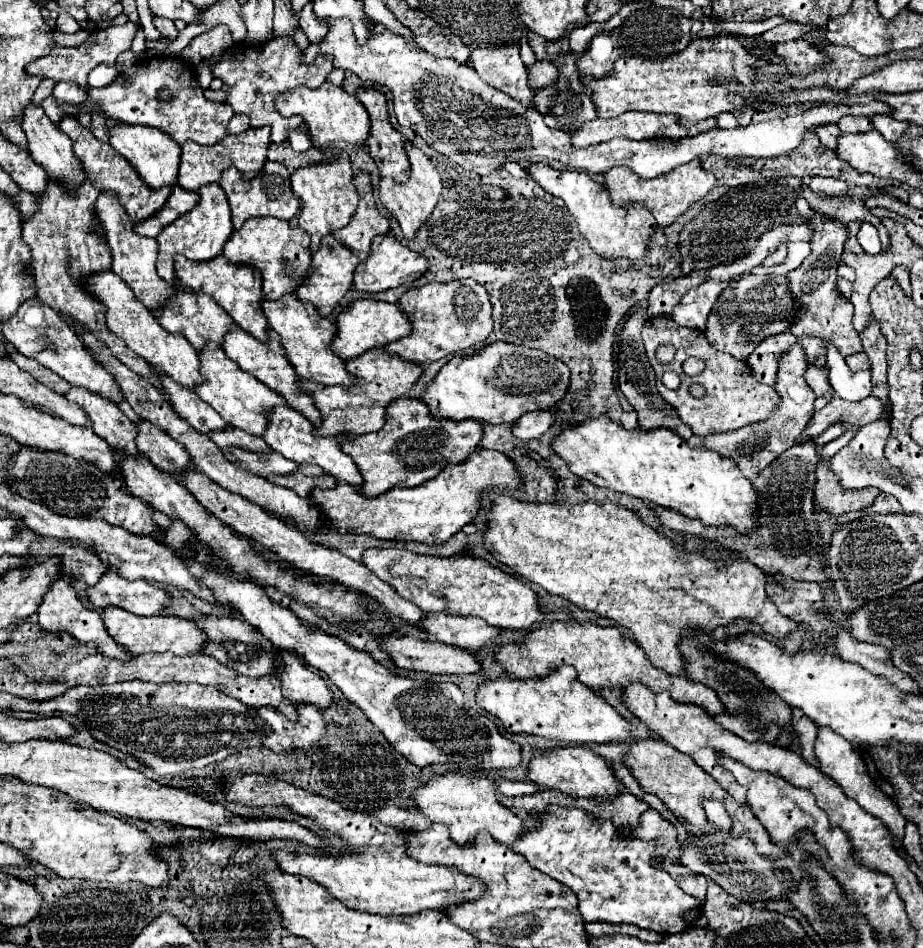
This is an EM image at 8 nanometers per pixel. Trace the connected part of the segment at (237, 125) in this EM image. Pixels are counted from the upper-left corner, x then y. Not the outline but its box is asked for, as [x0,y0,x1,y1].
[227,114,249,134]

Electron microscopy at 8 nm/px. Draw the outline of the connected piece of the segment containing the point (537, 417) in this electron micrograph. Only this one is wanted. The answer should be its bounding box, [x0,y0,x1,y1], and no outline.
[513,410,555,440]

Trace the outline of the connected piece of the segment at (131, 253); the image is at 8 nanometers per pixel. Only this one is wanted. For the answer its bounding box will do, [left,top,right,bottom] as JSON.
[97,192,177,312]

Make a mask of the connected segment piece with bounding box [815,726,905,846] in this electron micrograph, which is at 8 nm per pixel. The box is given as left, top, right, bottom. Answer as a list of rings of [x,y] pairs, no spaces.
[[[821,726],[819,728],[819,736],[817,736],[817,742],[815,742],[815,756],[819,758],[821,762],[821,770],[831,776],[841,788],[843,792],[857,800],[857,804],[861,804],[861,808],[865,808],[867,812],[871,812],[873,816],[881,818],[883,824],[891,830],[891,834],[895,836],[895,846],[901,844],[903,840],[903,828],[905,828],[905,820],[897,808],[897,804],[893,804],[893,800],[889,800],[889,796],[885,796],[883,792],[879,792],[877,784],[873,784],[873,780],[869,780],[869,772],[865,768],[865,762],[861,760],[861,754],[843,738],[843,736],[837,736],[833,730]]]

